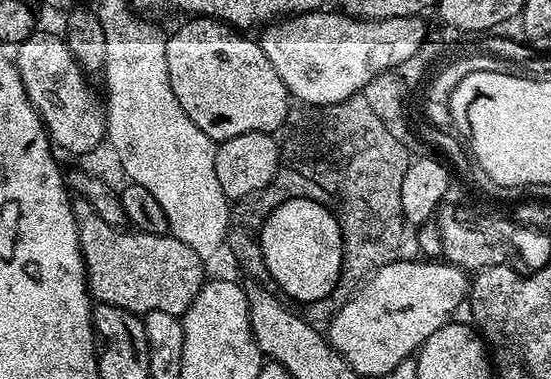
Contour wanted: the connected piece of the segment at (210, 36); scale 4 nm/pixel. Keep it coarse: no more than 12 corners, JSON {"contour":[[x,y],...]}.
{"contour":[[218,18],[170,31],[169,84],[218,144],[278,131],[289,95]]}

